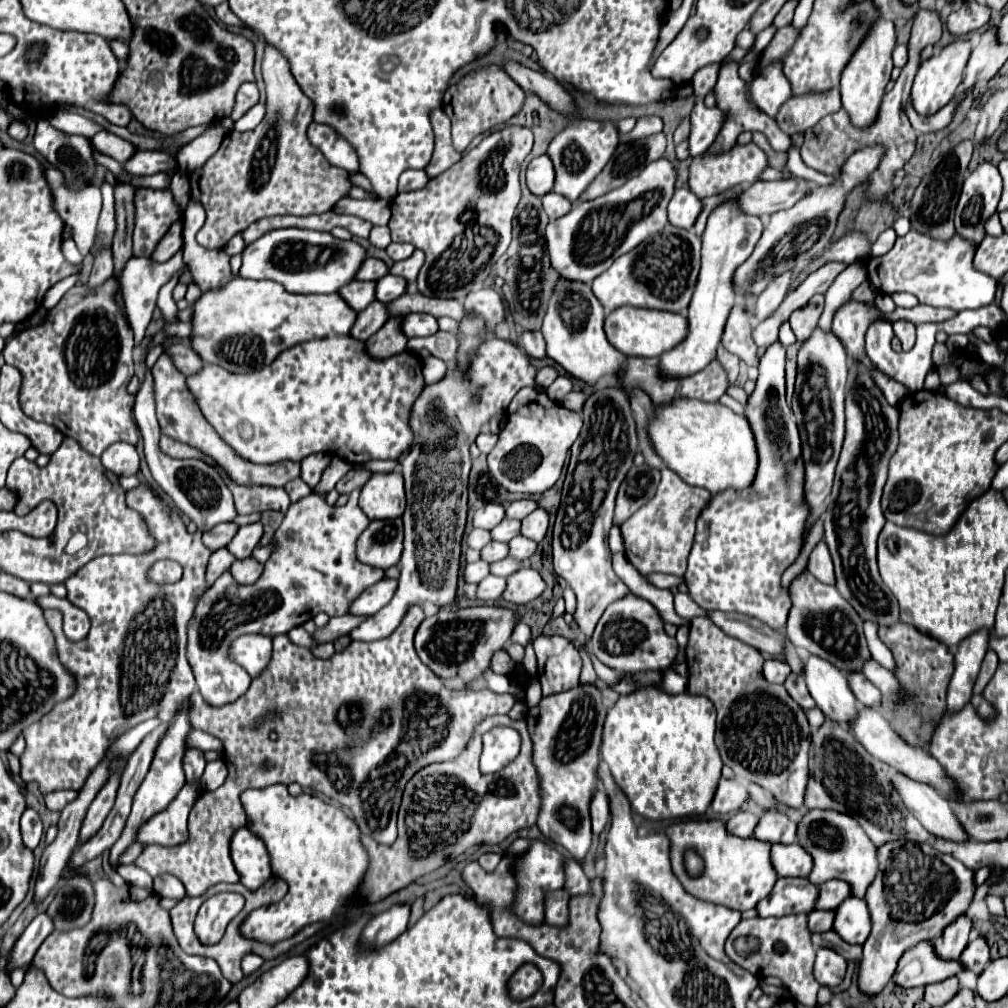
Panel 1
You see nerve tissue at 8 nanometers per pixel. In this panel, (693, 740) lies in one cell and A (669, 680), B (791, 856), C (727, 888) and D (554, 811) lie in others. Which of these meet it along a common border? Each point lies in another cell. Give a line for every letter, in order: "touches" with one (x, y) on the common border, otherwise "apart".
A: touches (671, 692)
B: apart
C: touches (688, 818)
D: touches (601, 735)

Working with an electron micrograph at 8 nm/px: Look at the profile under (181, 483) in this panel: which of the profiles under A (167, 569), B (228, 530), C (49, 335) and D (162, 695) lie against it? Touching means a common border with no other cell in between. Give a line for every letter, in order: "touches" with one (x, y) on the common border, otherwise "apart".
A: apart
B: touches (216, 524)
C: touches (132, 406)
D: touches (174, 506)

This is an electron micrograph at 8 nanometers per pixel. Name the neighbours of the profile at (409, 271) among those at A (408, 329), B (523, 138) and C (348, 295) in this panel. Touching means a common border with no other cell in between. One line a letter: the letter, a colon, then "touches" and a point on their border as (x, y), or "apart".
A: apart
B: touches (421, 265)
C: apart

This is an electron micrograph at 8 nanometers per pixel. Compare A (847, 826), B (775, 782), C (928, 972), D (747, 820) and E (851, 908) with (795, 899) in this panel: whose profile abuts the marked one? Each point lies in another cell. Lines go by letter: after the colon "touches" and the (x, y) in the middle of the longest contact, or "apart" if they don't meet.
A: touches (812, 882)
B: apart
C: apart
D: apart
E: apart

